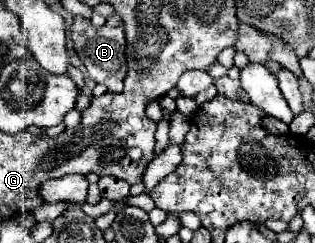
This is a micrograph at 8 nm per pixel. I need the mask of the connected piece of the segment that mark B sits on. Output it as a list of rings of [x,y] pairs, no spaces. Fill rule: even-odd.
[[[75,17],[73,25],[71,25],[71,35],[73,35],[73,43],[75,43],[75,51],[81,57],[81,61],[85,63],[89,77],[95,83],[101,83],[107,87],[107,91],[119,93],[123,89],[123,79],[127,73],[127,63],[125,63],[125,35],[121,27],[95,27],[89,19],[85,17]],[[75,29],[79,33],[75,33]]]

